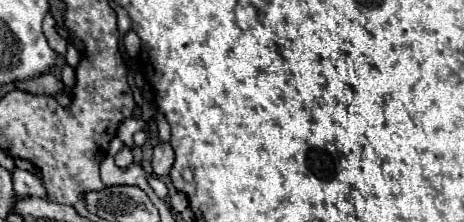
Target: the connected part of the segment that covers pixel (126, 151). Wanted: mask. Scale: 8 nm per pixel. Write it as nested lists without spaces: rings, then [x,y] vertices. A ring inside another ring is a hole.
[[[124,146],[124,148],[114,156],[114,162],[116,162],[118,168],[126,170],[126,168],[132,164],[132,150],[130,150],[128,146]]]

